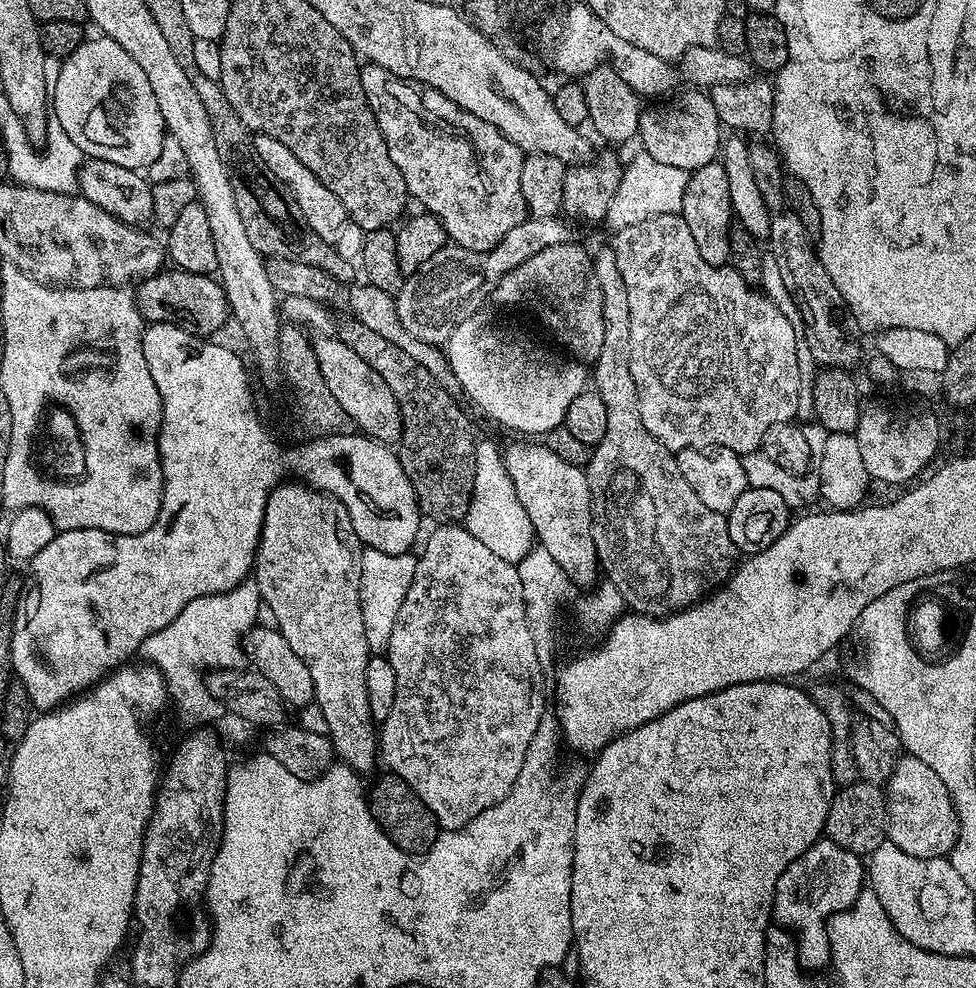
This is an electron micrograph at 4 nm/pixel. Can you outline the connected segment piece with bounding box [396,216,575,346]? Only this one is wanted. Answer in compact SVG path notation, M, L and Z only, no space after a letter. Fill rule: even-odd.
M560 216L529 218L514 226L514 230L510 230L498 246L485 252L459 246L446 246L438 250L434 258L421 264L405 279L396 296L396 312L404 328L416 340L443 345L456 327L485 307L484 303L490 300L510 270L522 266L526 258L534 258L534 254L538 254L538 250L546 250L546 246L573 243L575 236L571 226L567 219Z

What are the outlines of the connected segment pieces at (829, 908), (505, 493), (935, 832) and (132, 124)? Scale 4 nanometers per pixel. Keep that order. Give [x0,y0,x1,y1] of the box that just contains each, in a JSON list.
[[772,838,865,962],[464,440,536,565],[886,755,958,858],[50,39,166,170]]

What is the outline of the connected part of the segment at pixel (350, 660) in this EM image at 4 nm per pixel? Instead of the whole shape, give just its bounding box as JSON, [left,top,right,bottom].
[254,482,378,774]

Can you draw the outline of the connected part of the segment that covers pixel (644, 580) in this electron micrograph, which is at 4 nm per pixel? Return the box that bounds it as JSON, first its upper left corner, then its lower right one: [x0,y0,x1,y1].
[586,247,738,618]

